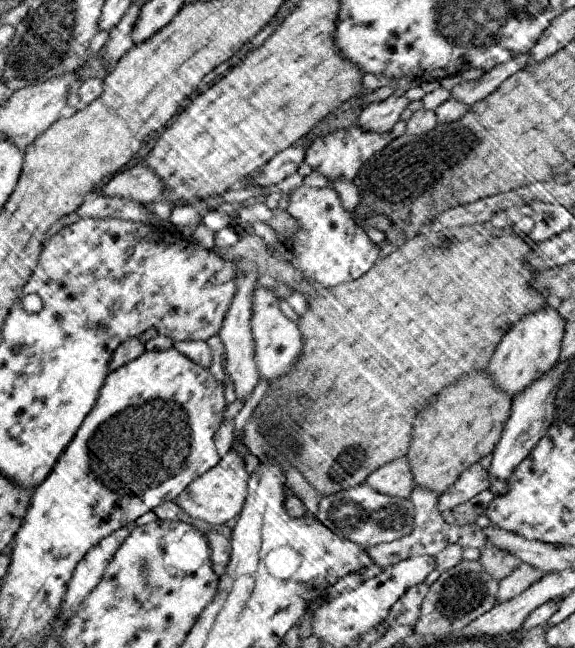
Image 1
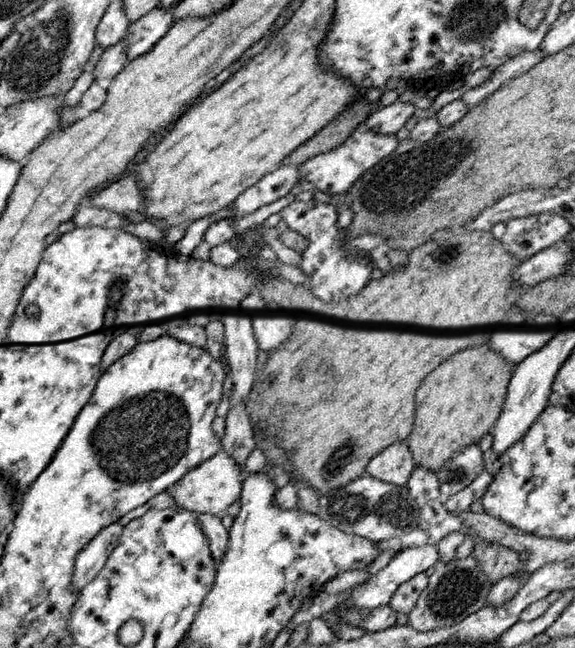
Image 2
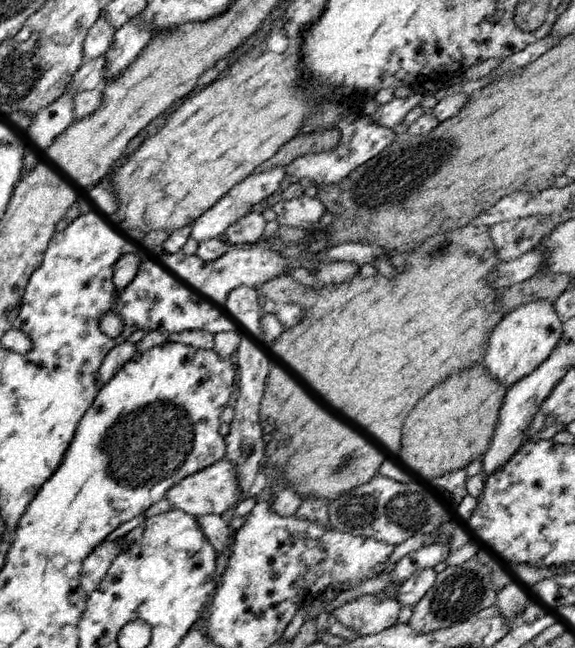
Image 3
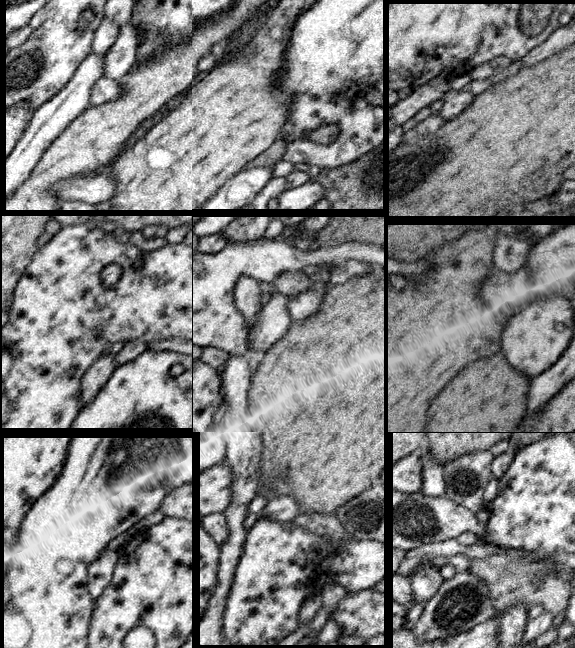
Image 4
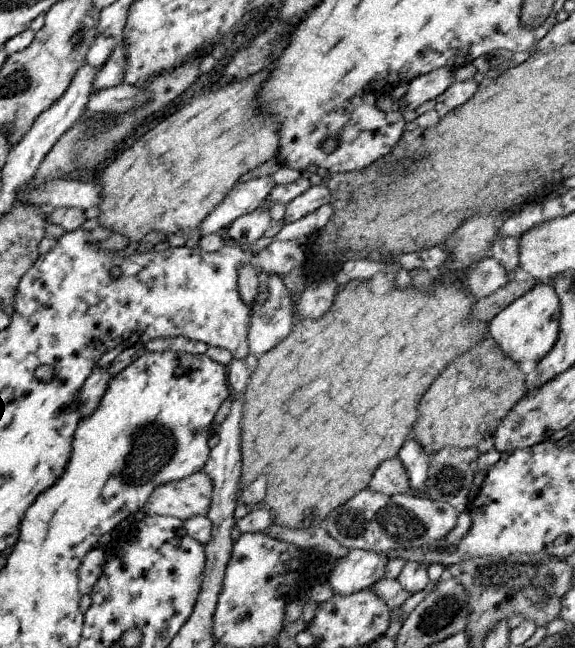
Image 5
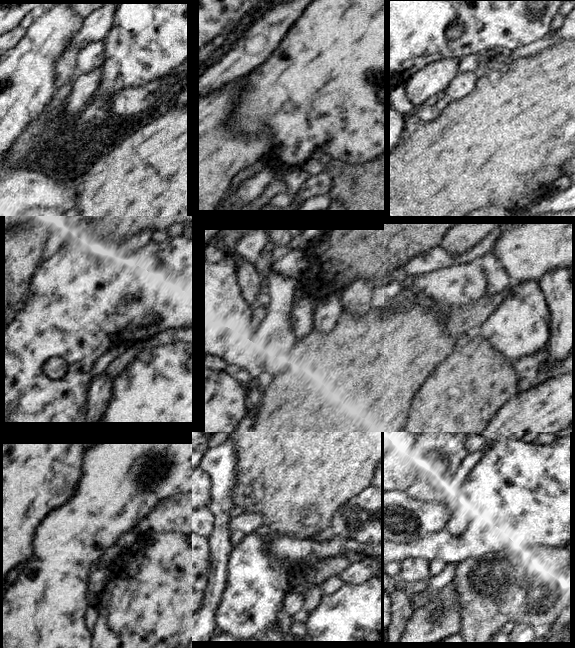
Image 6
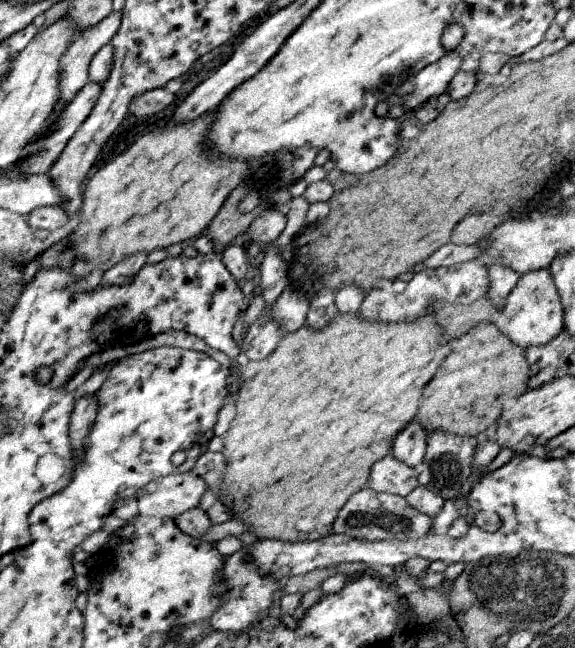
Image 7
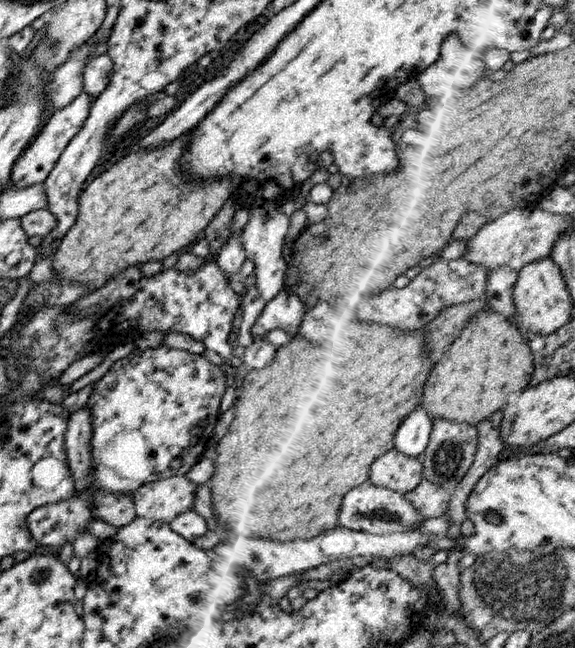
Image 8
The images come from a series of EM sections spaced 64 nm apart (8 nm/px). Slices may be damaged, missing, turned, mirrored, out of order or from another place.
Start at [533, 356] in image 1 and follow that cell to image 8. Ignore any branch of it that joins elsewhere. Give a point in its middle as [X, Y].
[542, 302]

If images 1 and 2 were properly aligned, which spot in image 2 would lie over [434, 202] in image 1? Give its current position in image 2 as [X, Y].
[434, 211]

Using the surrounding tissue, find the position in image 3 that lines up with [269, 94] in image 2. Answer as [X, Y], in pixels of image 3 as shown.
[263, 90]

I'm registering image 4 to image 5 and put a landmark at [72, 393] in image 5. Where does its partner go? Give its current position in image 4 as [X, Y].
[68, 392]

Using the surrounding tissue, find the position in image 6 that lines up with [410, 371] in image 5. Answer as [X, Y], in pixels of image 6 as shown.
[400, 375]

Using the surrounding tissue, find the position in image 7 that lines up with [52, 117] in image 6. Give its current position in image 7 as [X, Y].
[63, 118]

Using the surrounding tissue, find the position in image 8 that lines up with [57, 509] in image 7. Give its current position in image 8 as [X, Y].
[55, 513]

